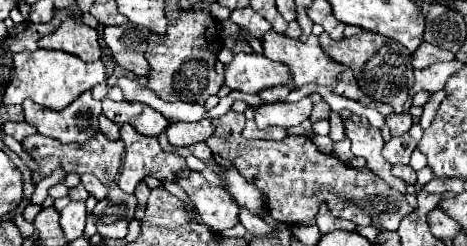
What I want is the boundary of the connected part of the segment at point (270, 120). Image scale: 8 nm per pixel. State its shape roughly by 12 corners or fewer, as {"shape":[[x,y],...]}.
{"shape":[[267,103],[255,111],[259,129],[295,127],[309,119],[313,103]]}

